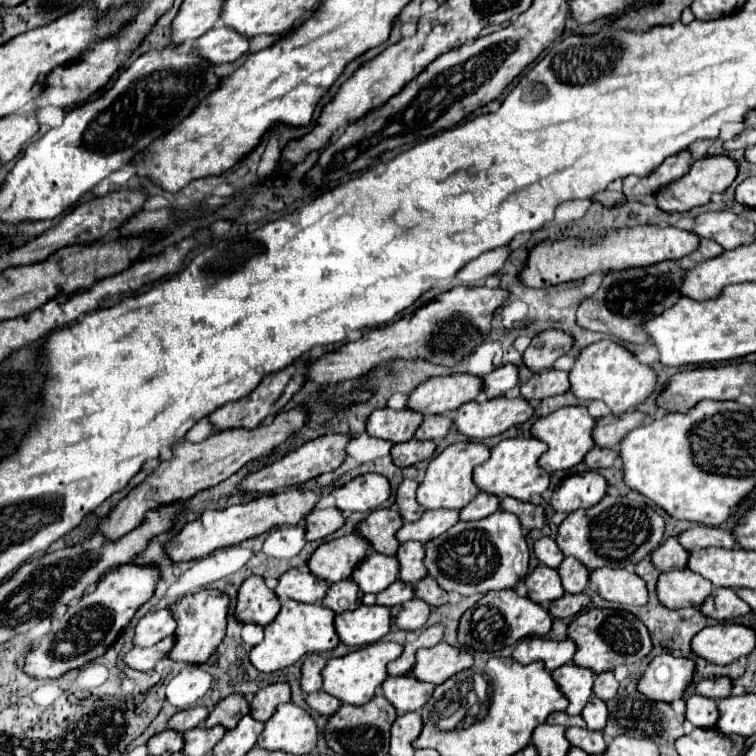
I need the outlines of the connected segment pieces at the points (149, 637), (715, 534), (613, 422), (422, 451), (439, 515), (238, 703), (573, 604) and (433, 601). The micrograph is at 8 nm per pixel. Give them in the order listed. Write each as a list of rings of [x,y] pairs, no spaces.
[[[157,610],[143,616],[135,628],[135,646],[153,646],[159,640],[171,636],[177,628],[177,622],[171,610]]]
[[[697,526],[691,530],[685,530],[679,536],[681,544],[685,548],[707,548],[707,546],[719,546],[719,548],[737,548],[737,538],[731,530],[723,528],[711,528],[711,526]]]
[[[629,410],[629,412],[623,412],[621,416],[607,414],[607,416],[599,418],[597,426],[593,430],[595,444],[605,446],[605,448],[617,448],[621,444],[621,440],[633,428],[637,428],[645,422],[645,418],[647,418],[647,414],[639,412],[639,410]]]
[[[407,440],[401,444],[395,444],[391,448],[391,458],[397,466],[405,468],[405,466],[413,466],[421,460],[431,458],[435,452],[435,442],[431,440]]]
[[[447,508],[427,510],[421,516],[421,520],[411,522],[411,524],[403,524],[403,528],[397,532],[397,538],[399,538],[399,542],[417,540],[417,542],[427,544],[429,540],[445,534],[457,522],[459,522],[457,510],[447,510]]]
[[[231,694],[211,710],[207,718],[207,728],[223,724],[227,730],[231,730],[245,714],[249,714],[249,700],[245,698],[245,694]]]
[[[565,592],[561,598],[553,600],[549,604],[549,614],[553,618],[569,618],[569,616],[575,616],[579,614],[581,610],[587,608],[587,604],[591,602],[591,598],[587,594],[569,594]]]
[[[427,576],[425,580],[419,580],[415,584],[417,588],[417,598],[425,600],[429,606],[441,606],[441,604],[447,604],[449,602],[449,592],[445,592],[437,580],[433,580],[431,576]]]

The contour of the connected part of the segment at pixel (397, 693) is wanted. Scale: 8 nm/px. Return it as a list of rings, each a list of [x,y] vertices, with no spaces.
[[[389,676],[381,684],[383,696],[397,708],[399,714],[421,710],[433,690],[435,684],[415,680],[413,676]]]

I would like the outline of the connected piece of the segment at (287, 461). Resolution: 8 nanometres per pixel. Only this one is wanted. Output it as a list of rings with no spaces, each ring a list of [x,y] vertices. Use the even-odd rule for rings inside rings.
[[[329,432],[325,436],[319,436],[311,442],[305,442],[301,448],[289,452],[285,458],[253,472],[247,476],[247,480],[243,480],[241,488],[249,490],[249,492],[277,492],[277,490],[285,490],[287,486],[301,486],[303,482],[317,478],[323,472],[331,472],[335,468],[339,468],[345,458],[347,458],[347,444],[353,440],[353,436],[349,434],[341,434],[341,432]]]

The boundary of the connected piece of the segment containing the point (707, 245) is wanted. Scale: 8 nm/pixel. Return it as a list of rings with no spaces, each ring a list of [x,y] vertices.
[[[701,240],[701,246],[697,248],[697,252],[693,252],[689,258],[693,262],[701,262],[701,260],[711,260],[713,256],[717,258],[723,252],[723,246],[713,242],[713,240]]]

